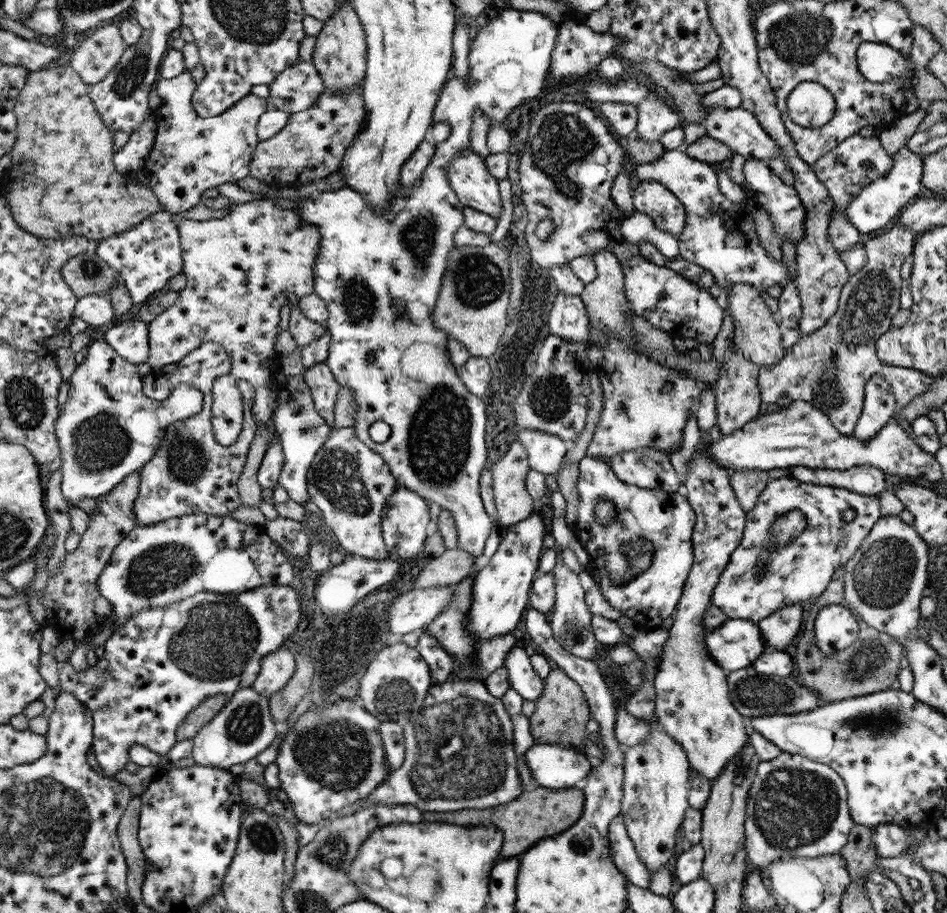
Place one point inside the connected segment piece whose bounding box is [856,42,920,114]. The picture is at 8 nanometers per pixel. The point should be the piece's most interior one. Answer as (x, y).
(879, 63)

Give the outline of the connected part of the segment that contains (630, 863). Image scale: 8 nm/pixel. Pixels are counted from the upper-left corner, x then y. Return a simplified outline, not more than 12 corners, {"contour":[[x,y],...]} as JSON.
{"contour":[[621,814],[610,821],[611,859],[628,881],[648,889],[638,856]]}

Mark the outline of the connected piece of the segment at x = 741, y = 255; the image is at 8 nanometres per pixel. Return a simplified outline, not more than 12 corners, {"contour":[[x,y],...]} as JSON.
{"contour":[[682,148],[626,164],[686,209],[679,254],[721,287],[780,284],[778,322],[798,328],[788,264],[760,246],[746,206]]}

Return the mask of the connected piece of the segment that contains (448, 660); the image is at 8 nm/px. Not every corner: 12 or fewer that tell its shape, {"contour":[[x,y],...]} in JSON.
{"contour":[[434,635],[416,647],[430,667],[432,685],[450,680],[456,665]]}

